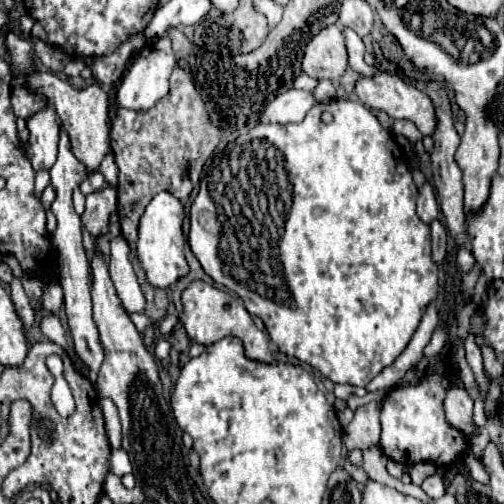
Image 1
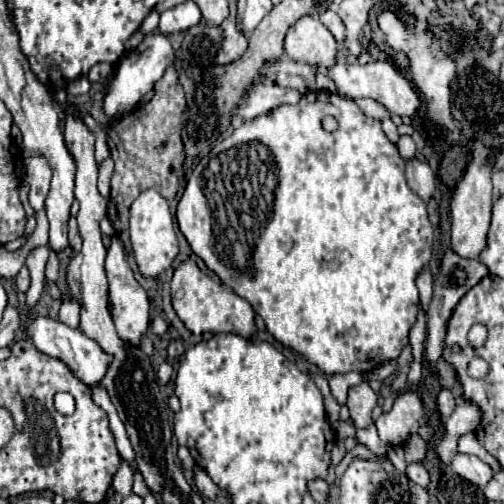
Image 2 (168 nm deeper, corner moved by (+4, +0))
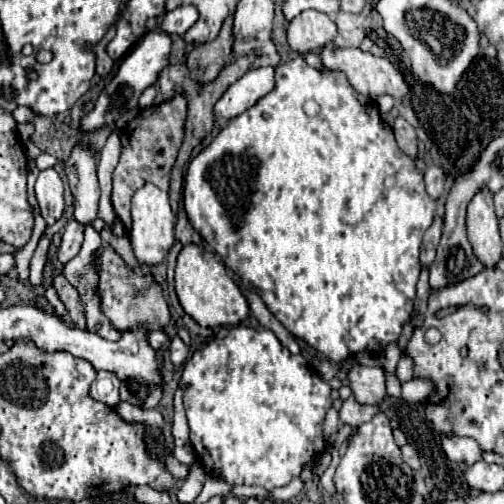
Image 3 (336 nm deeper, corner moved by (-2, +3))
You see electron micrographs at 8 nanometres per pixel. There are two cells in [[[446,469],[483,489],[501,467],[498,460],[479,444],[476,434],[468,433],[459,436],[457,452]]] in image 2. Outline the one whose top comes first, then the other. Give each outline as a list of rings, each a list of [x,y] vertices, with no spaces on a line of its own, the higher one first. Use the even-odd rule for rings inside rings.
[[[475,433],[459,436],[459,440],[457,440],[457,452],[479,457],[484,463],[493,467],[495,472],[501,470],[498,460],[496,460],[493,455],[490,455],[489,452],[485,450],[485,447],[482,447],[482,444],[479,444],[479,440]]]
[[[456,452],[446,469],[482,489],[495,475],[493,467],[484,463],[479,457],[459,452]]]

